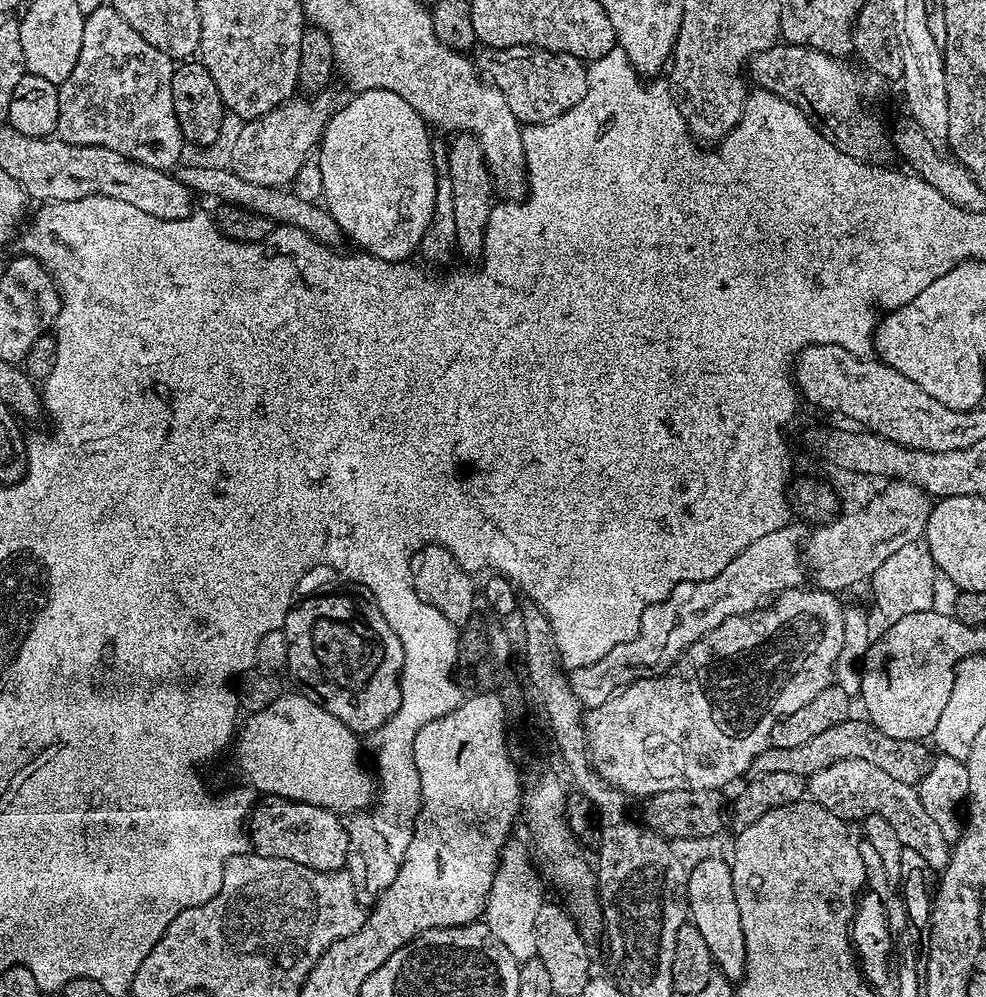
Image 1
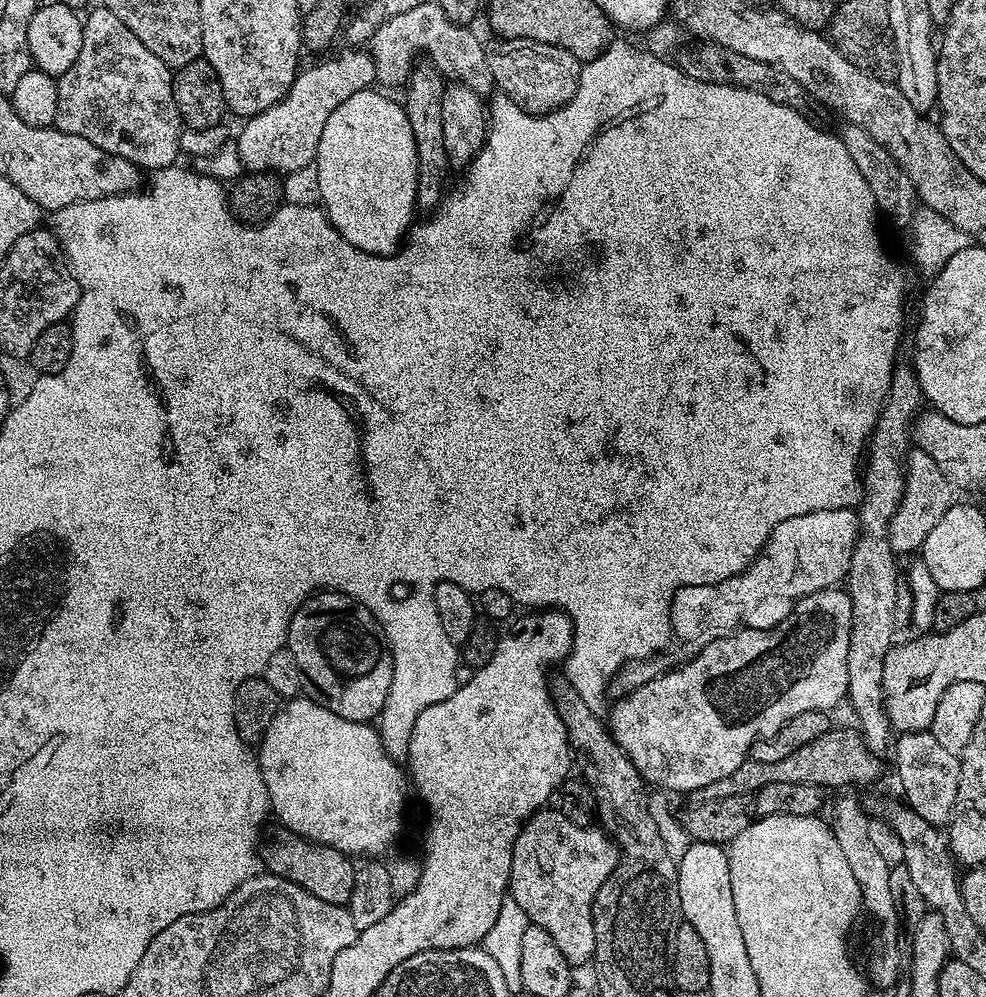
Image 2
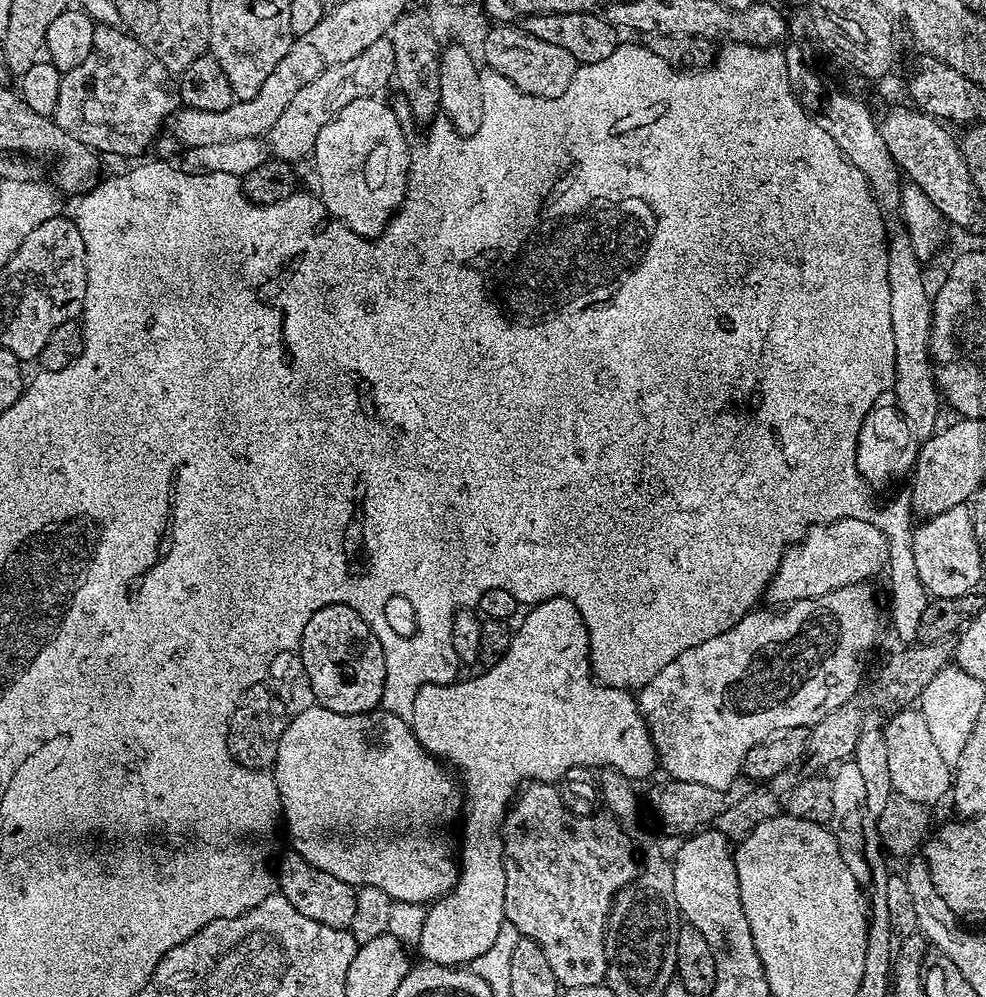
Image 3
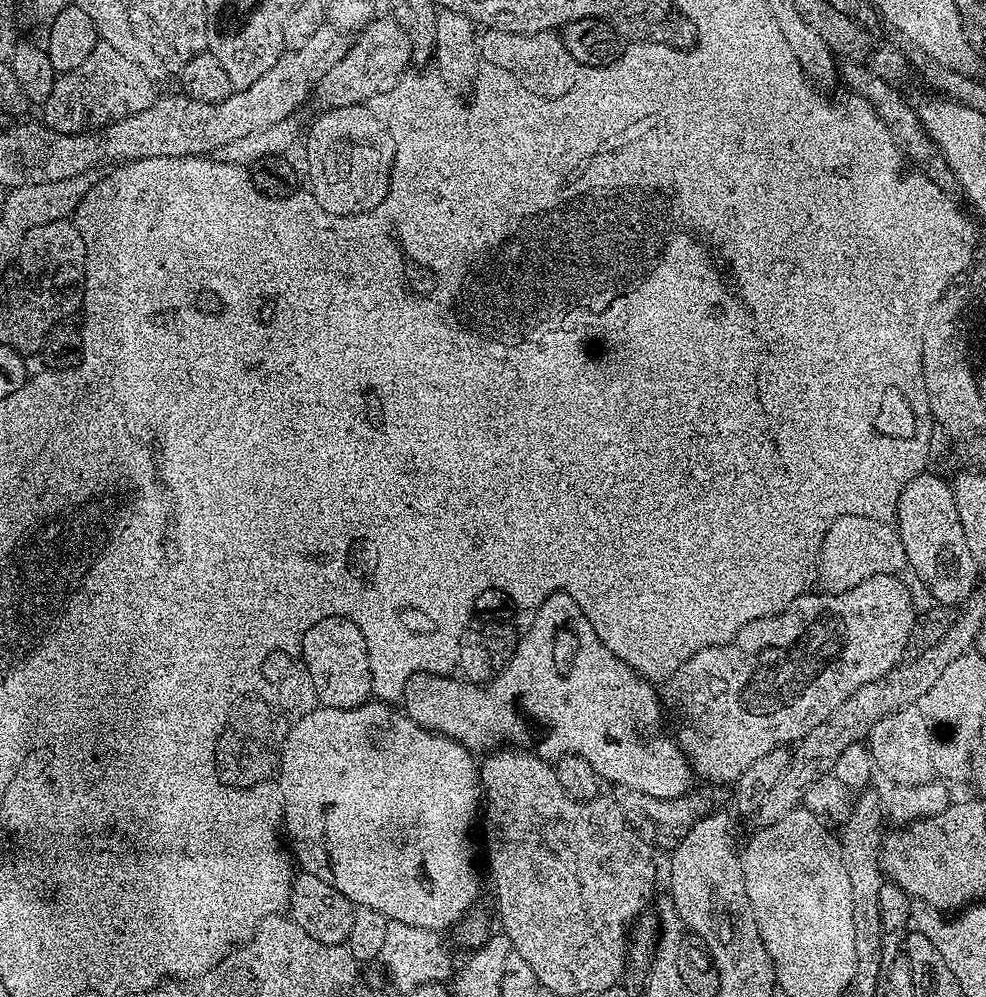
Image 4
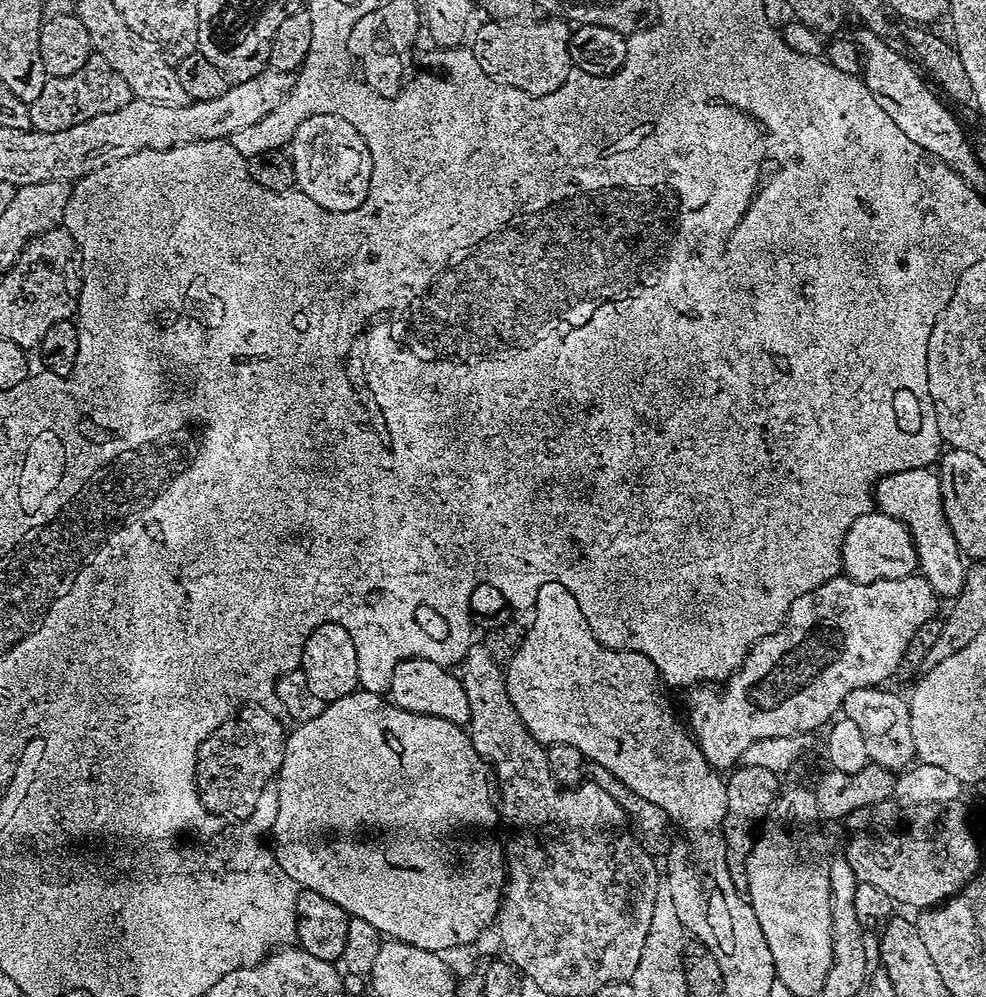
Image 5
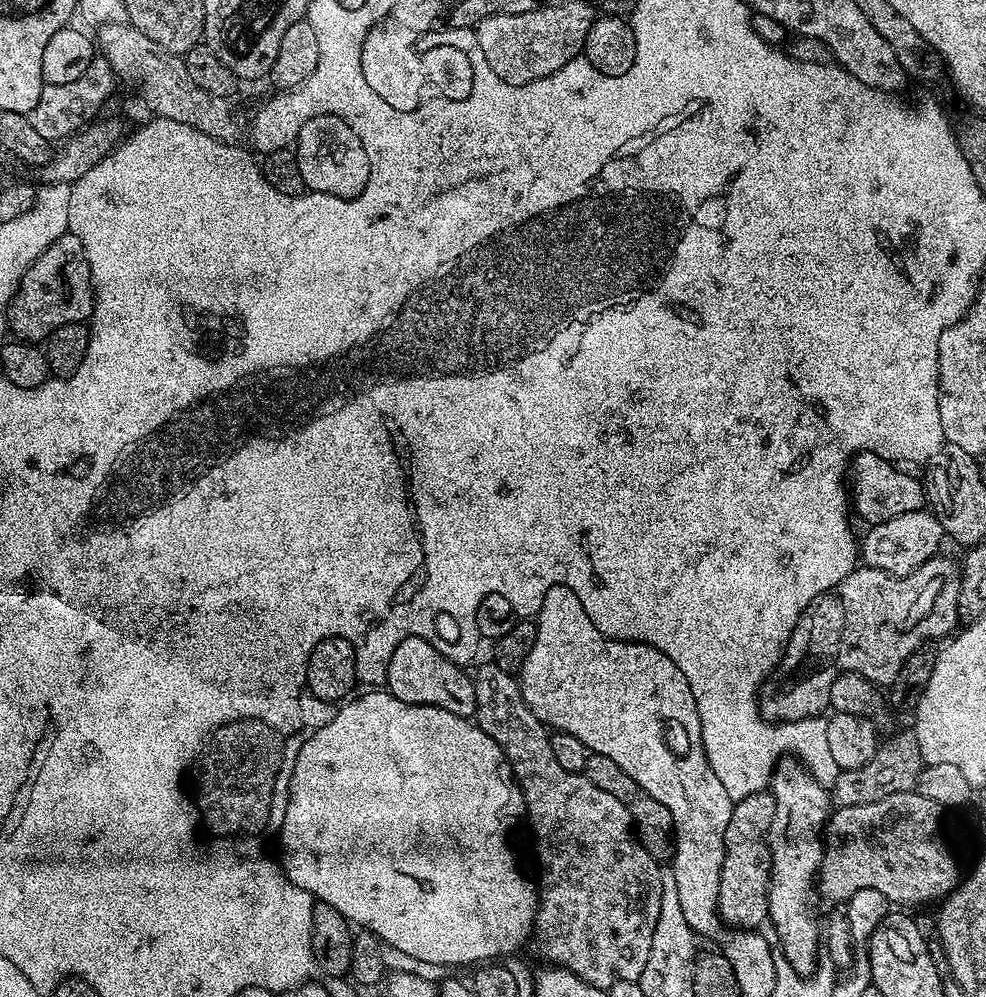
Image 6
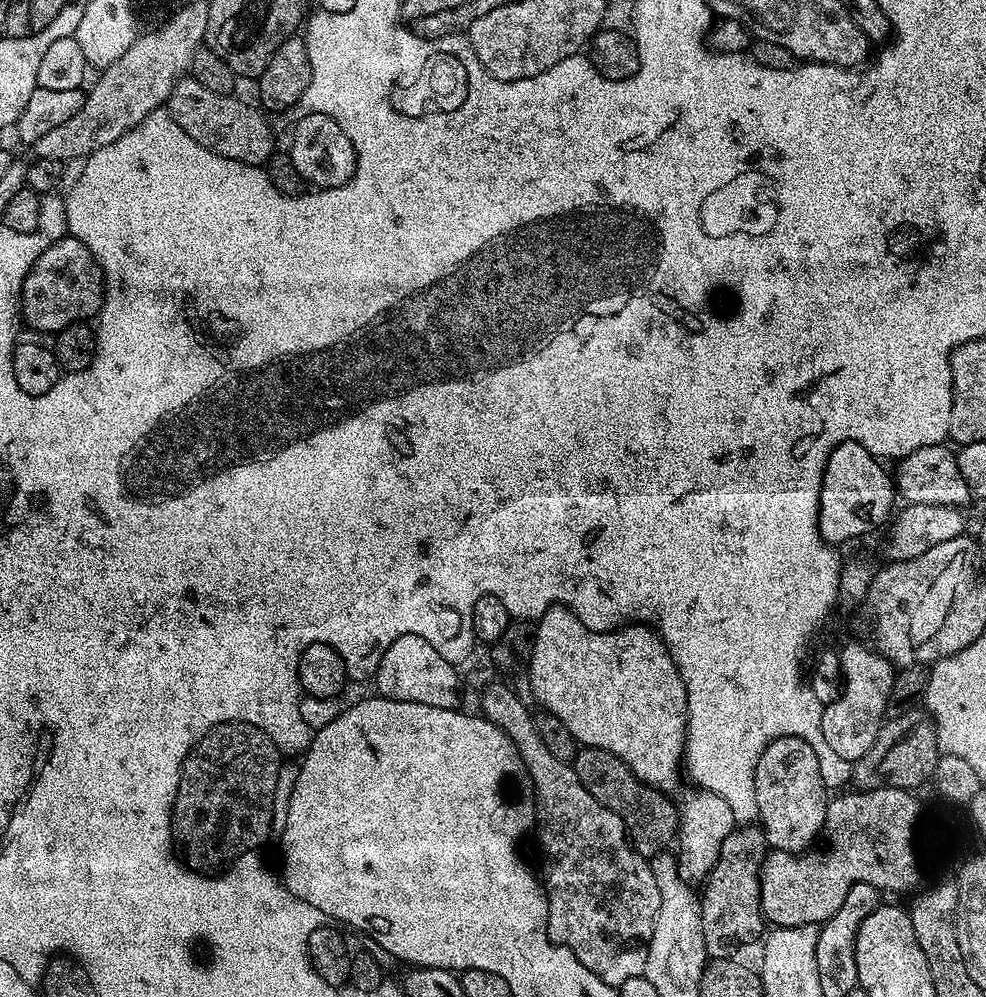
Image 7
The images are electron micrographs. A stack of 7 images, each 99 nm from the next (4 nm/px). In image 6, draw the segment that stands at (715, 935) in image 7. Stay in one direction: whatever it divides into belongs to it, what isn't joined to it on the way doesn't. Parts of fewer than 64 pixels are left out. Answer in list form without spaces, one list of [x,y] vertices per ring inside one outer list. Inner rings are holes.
[[[768,790],[755,792],[744,799],[735,801],[732,807],[730,822],[727,823],[724,835],[724,858],[722,875],[719,878],[719,906],[717,908],[721,919],[736,928],[758,928],[765,923],[769,910],[769,886],[772,874],[772,849],[769,834],[773,825],[774,816],[777,814],[777,800],[775,795]]]

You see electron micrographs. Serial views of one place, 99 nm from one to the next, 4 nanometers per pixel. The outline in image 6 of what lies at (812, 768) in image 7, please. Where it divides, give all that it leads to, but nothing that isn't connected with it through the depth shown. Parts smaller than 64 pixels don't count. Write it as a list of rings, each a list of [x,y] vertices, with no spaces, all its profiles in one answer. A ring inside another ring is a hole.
[[[795,758],[781,759],[772,774],[770,788],[777,800],[777,814],[769,830],[772,874],[767,919],[776,927],[783,957],[807,977],[813,974],[822,956],[822,924],[816,921],[816,900],[820,864],[824,861],[821,833],[825,831],[830,815],[830,792]]]

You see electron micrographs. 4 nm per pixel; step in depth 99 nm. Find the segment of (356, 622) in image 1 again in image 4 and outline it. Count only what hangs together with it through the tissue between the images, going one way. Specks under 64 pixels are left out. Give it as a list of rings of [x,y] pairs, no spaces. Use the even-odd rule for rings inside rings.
[[[345,616],[322,618],[322,622],[314,622],[310,630],[306,630],[300,641],[302,662],[308,667],[310,678],[314,682],[317,701],[325,708],[356,708],[359,704],[369,703],[372,696],[372,675],[370,674],[370,658],[366,638],[362,638],[362,630]]]

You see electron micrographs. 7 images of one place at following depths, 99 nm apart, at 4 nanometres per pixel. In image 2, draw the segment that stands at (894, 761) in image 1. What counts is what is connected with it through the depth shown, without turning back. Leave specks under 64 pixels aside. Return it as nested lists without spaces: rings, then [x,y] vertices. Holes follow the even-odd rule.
[[[855,727],[835,728],[830,728],[816,739],[801,743],[790,755],[780,760],[746,758],[732,774],[690,792],[689,801],[702,805],[706,801],[725,800],[727,797],[746,798],[755,795],[762,786],[770,782],[790,782],[792,785],[810,784],[830,788],[830,786],[852,784],[857,776],[866,780],[878,777],[882,770],[880,758],[870,750],[862,748],[862,737],[859,731]]]

